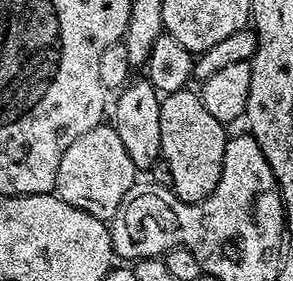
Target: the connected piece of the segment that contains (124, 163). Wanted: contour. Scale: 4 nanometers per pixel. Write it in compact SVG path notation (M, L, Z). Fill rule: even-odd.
M101 123L86 131L86 135L78 135L78 139L66 147L62 163L58 163L54 193L67 205L78 207L101 219L110 219L118 211L122 199L126 199L130 187L137 184L136 176L136 164L130 155L126 155L126 147L122 139L118 139L118 131L111 124Z

